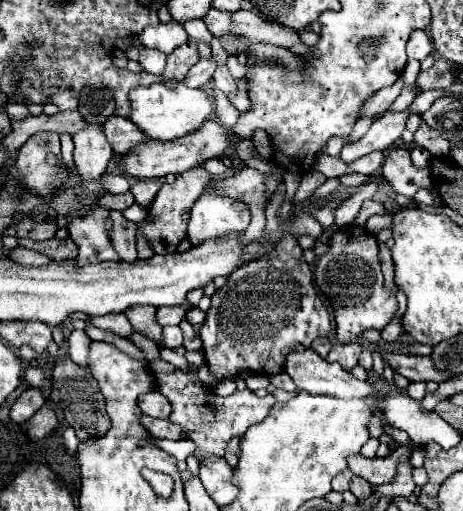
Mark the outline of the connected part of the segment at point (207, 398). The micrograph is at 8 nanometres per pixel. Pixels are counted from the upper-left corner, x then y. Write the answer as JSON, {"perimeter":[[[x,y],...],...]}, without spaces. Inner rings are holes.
{"perimeter":[[[190,366],[192,372],[172,372],[172,374],[158,374],[158,392],[164,394],[170,404],[172,404],[172,416],[170,420],[178,426],[184,428],[184,436],[190,438],[192,442],[198,444],[198,450],[194,452],[194,456],[198,460],[214,454],[214,456],[224,456],[226,446],[230,442],[232,436],[242,436],[252,424],[262,422],[270,408],[276,404],[276,398],[272,394],[258,398],[254,392],[244,390],[244,392],[234,392],[228,398],[220,398],[208,390],[204,390],[204,386],[198,382],[198,374],[196,374],[196,366]]]}

